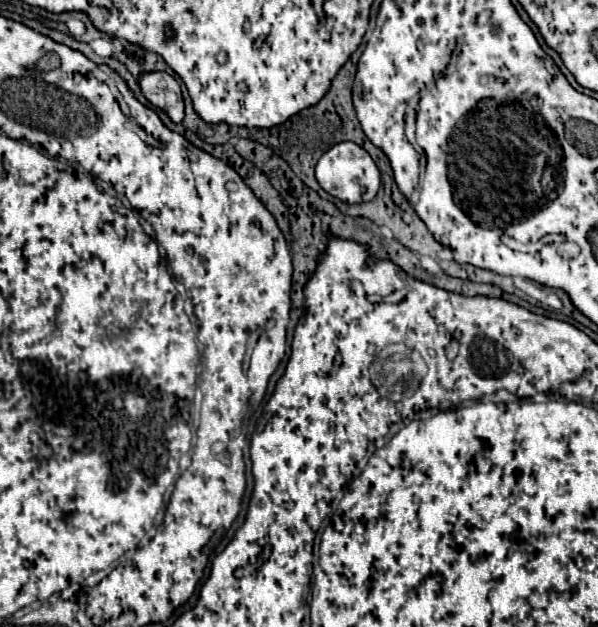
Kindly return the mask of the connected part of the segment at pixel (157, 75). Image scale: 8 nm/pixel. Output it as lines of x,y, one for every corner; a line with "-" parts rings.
141,72
139,86
143,96
179,124
183,120
183,96
177,80
167,72

